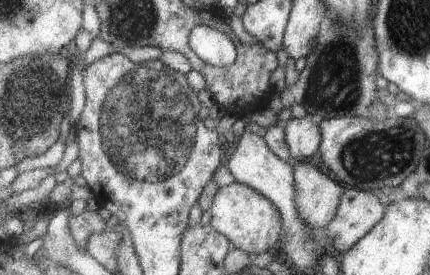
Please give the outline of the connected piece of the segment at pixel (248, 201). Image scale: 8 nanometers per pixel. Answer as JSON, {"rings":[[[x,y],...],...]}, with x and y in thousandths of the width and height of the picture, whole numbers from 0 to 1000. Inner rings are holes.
{"rings":[[[542,658],[535,673],[514,680],[495,716],[486,815],[509,851],[516,851],[542,902],[570,924],[621,916],[644,891],[651,847],[651,793],[644,760],[612,709],[588,687]]]}

